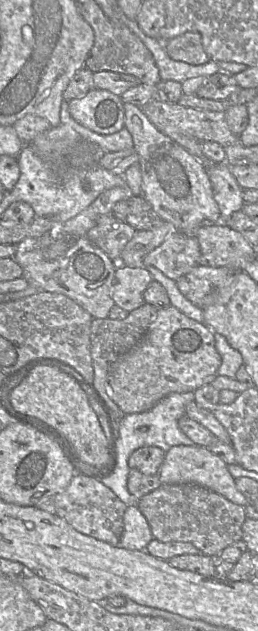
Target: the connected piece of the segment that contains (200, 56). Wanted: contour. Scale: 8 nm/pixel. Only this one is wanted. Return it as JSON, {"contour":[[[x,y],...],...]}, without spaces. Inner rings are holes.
{"contour":[[[186,32],[164,42],[164,46],[170,58],[176,61],[201,65],[210,60],[203,48],[201,35],[197,32]]]}

